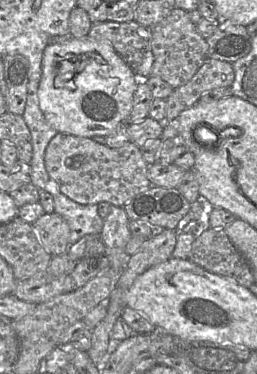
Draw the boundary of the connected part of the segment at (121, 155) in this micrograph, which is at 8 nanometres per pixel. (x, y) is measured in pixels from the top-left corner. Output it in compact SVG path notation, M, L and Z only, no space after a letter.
M58 132L46 148L45 167L60 191L83 205L107 202L123 207L152 186L148 178L149 165L143 159L141 149L132 142L120 148L110 148L92 138Z

